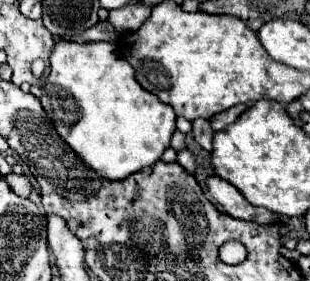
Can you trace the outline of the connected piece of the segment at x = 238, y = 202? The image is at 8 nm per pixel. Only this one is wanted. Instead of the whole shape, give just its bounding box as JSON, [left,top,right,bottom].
[207,177,281,225]

